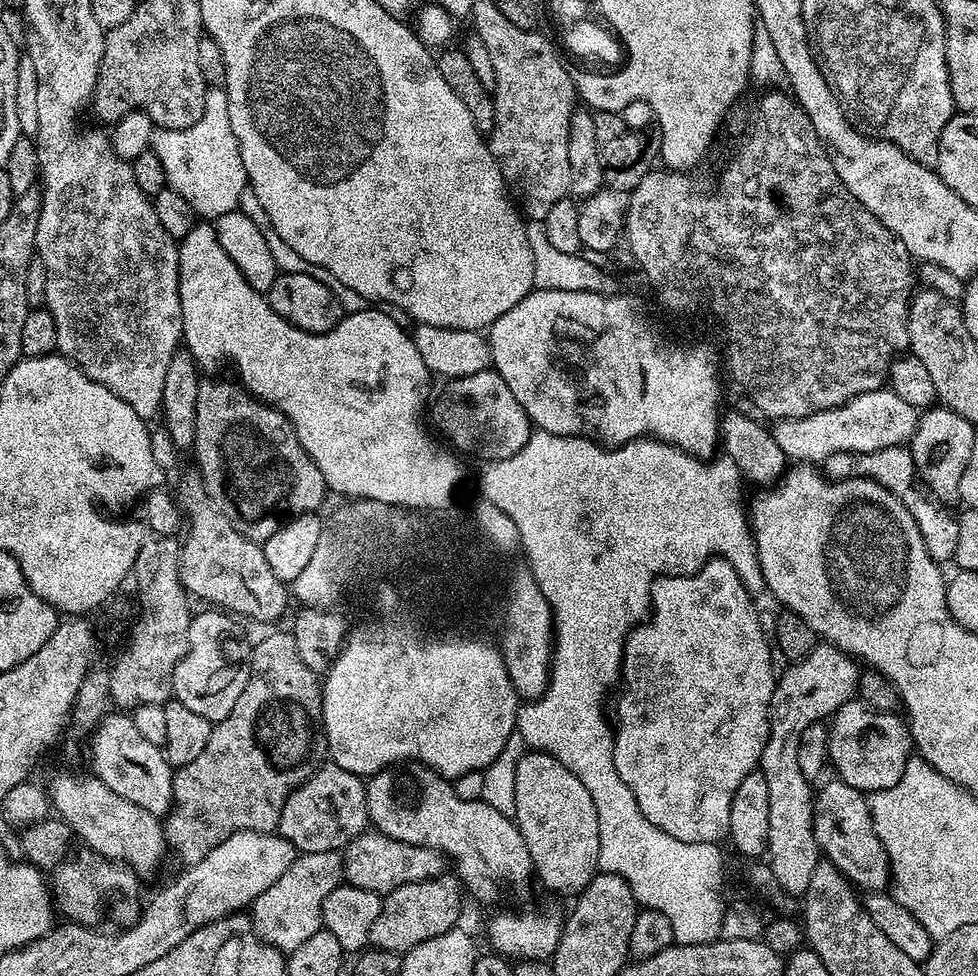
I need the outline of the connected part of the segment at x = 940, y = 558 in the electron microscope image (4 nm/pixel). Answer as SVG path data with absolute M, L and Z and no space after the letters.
M890 446L882 450L874 450L873 452L835 452L830 454L830 458L826 458L822 465L822 471L825 476L833 480L843 480L851 475L865 476L868 480L877 480L882 486L886 486L897 496L901 502L906 506L906 510L910 514L914 514L914 522L918 522L920 533L924 536L926 542L926 550L928 555L934 557L937 562L951 561L956 554L956 547L958 546L958 519L955 515L951 516L944 508L939 508L922 489L916 485L916 470L918 474L918 464L912 461L912 456L908 453L909 449L904 446Z

